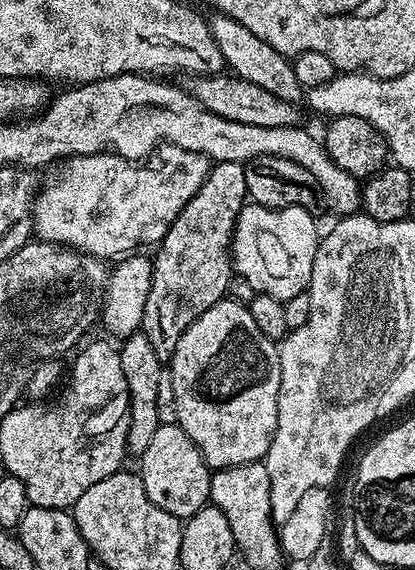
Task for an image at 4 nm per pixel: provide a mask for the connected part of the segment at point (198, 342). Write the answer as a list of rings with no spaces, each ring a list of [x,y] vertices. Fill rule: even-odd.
[[[225,297],[217,305],[205,309],[177,341],[177,349],[169,361],[173,392],[176,398],[177,426],[197,445],[203,460],[212,469],[236,467],[242,463],[258,463],[264,458],[277,429],[277,397],[281,389],[281,361],[276,340],[265,337],[253,321],[246,303]]]

